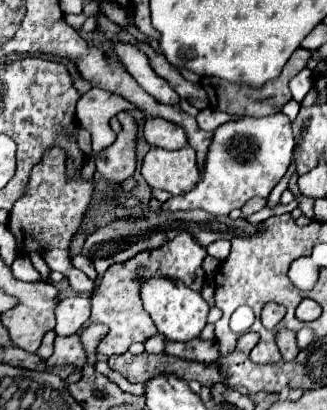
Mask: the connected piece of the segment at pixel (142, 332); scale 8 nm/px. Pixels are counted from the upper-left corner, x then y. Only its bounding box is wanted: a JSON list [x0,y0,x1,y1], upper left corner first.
[88,234,206,358]

